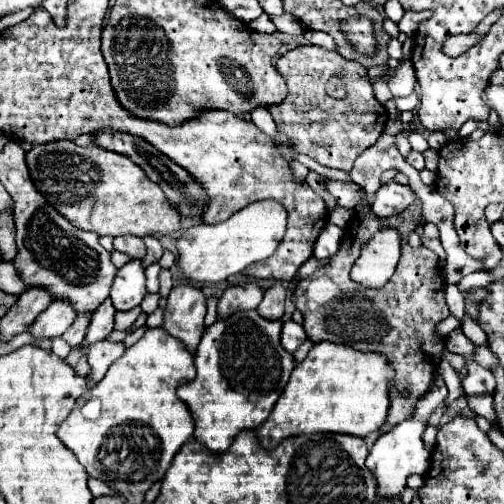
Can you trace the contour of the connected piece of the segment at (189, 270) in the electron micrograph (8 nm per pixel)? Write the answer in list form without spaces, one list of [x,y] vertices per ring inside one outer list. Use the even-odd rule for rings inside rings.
[[[257,201],[223,223],[193,225],[177,241],[177,269],[191,283],[219,283],[247,265],[267,259],[281,243],[287,227],[287,211],[277,201]]]

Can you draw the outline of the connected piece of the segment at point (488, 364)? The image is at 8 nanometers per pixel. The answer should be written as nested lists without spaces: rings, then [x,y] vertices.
[[[477,347],[477,349],[475,349],[475,361],[477,361],[481,367],[491,369],[491,367],[495,365],[495,361],[497,361],[497,359],[491,355],[489,347]]]

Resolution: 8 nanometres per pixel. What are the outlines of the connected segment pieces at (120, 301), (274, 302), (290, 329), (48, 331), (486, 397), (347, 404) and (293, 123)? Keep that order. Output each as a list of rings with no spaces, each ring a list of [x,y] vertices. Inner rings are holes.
[[[135,259],[117,271],[111,287],[111,301],[117,311],[129,311],[137,307],[145,293],[145,271],[141,261]]]
[[[275,283],[265,291],[263,301],[259,303],[257,311],[265,319],[281,319],[283,317],[283,301],[285,301],[285,289],[281,283]]]
[[[285,321],[283,323],[281,343],[283,343],[283,349],[287,353],[293,353],[305,339],[307,339],[307,335],[305,335],[305,331],[303,331],[301,325],[297,325],[295,321]]]
[[[53,301],[47,311],[43,311],[37,321],[29,327],[29,333],[33,337],[47,337],[53,339],[57,335],[63,335],[69,325],[75,321],[75,311],[71,307],[71,303],[67,301]]]
[[[483,393],[483,395],[473,395],[473,397],[467,397],[469,401],[469,409],[477,415],[483,415],[491,421],[493,429],[497,429],[495,425],[495,411],[489,411],[489,405],[493,405],[493,393]]]
[[[329,341],[311,347],[309,355],[293,369],[291,379],[275,403],[269,419],[257,429],[263,449],[277,447],[283,439],[313,433],[343,433],[369,437],[379,431],[389,411],[389,383],[393,369],[379,353],[361,353]]]
[[[305,45],[281,55],[277,59],[277,71],[285,77],[289,87],[289,97],[283,101],[283,105],[269,109],[277,129],[293,141],[297,153],[313,157],[323,167],[351,171],[357,155],[379,139],[387,119],[385,107],[373,95],[367,69],[355,61],[345,61],[335,51]],[[337,73],[347,89],[345,99],[333,99],[325,91],[327,81]]]

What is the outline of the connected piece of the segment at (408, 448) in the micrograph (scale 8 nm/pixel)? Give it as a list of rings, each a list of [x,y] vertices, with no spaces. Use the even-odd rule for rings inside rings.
[[[437,375],[431,383],[431,391],[417,401],[415,413],[411,419],[405,419],[403,423],[399,423],[397,427],[393,427],[389,433],[379,435],[379,439],[375,441],[375,445],[369,451],[369,457],[365,461],[365,465],[371,469],[371,473],[375,475],[377,481],[377,495],[381,499],[395,499],[401,497],[403,489],[407,487],[407,477],[409,475],[423,475],[429,469],[429,457],[431,453],[427,451],[427,447],[421,441],[421,435],[429,423],[429,415],[443,405],[443,401],[447,399],[447,387],[443,383],[443,377]]]

